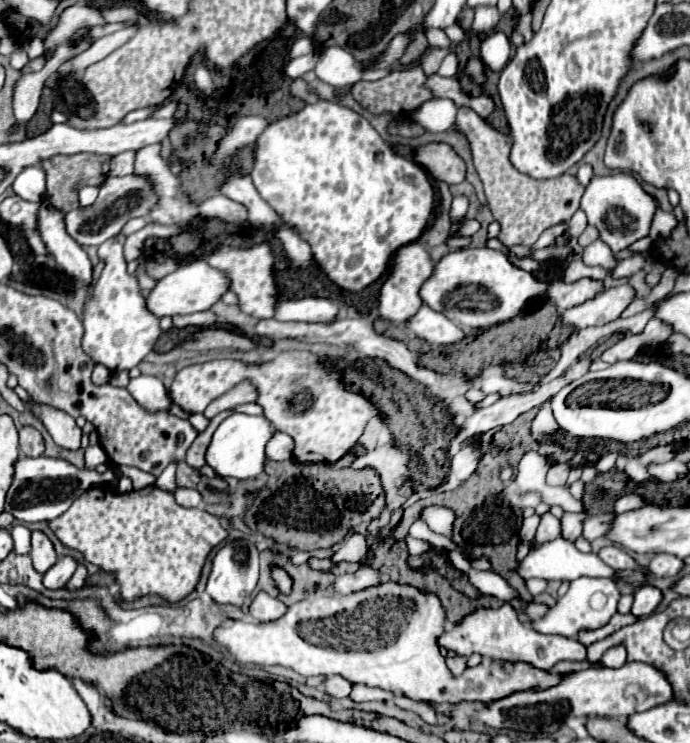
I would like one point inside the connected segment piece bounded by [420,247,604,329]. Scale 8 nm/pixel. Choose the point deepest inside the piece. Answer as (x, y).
(476, 287)

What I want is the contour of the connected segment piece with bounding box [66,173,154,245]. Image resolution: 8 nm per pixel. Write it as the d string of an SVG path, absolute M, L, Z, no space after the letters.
M124 175L124 177L106 177L100 185L98 199L90 207L78 207L66 213L66 229L80 245L100 245L106 239L118 235L122 227L134 219L144 217L154 207L154 191L150 191L150 183L146 179L138 179L138 175Z

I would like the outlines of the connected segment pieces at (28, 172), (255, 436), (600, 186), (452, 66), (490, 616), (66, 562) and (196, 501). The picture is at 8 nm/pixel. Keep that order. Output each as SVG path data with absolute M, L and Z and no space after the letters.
M26 167L14 181L14 193L26 201L40 203L46 195L46 173L42 167Z
M234 413L226 417L218 429L214 431L212 443L206 451L206 463L220 475L220 477L234 477L234 479L248 479L256 477L264 471L266 453L264 447L272 437L272 425L266 417L254 417L246 413Z
M612 173L606 177L592 177L590 185L584 191L580 207L586 211L588 223L600 231L600 239L614 253L618 253L618 251L628 249L630 243L634 243L650 233L652 219L658 211L658 199L652 197L650 193L646 193L634 175Z
M455 52L448 54L444 58L439 69L440 70L438 73L442 77L451 77L457 73L457 71L458 71L458 58L457 58L457 55L455 54Z
M504 603L500 609L476 609L468 617L464 617L460 623L452 625L452 629L438 639L440 647L446 647L450 651L456 651L458 655L472 655L478 653L484 659L492 661L504 661L504 663L528 663L530 667L538 669L552 669L558 661L570 659L570 661L586 661L586 645L582 645L578 639L568 639L560 635L544 635L534 631L530 625L520 623L516 609L510 603Z
M60 557L56 565L52 565L44 577L42 583L46 589L60 589L66 585L66 581L72 577L72 573L76 571L76 563L72 557Z
M178 487L174 491L174 497L182 507L198 507L202 501L202 495L192 488Z

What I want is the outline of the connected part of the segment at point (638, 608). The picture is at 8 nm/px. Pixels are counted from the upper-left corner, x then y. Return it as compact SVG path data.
M644 585L640 587L636 593L634 593L634 607L632 607L632 613L636 617L646 617L650 615L660 603L662 603L664 595L658 587L652 587L652 585Z

